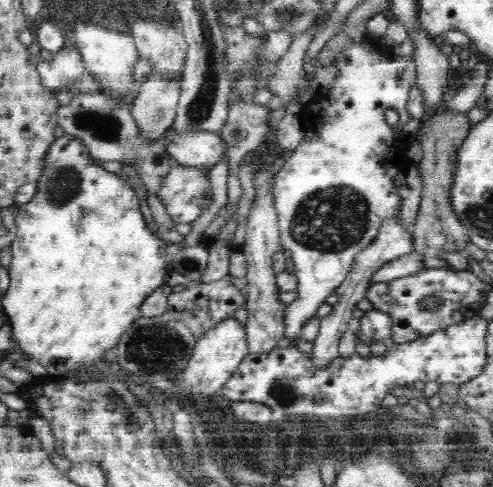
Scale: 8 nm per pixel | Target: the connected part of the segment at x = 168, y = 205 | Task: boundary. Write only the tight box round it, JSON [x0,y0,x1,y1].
[156,166,210,222]

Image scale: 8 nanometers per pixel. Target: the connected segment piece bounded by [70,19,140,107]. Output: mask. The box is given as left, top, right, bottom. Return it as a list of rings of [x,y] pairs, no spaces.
[[[90,19],[78,20],[78,22],[74,24],[74,30],[70,30],[70,32],[74,32],[74,36],[76,36],[74,40],[76,43],[75,47],[81,53],[85,70],[93,74],[95,80],[98,80],[100,84],[99,92],[109,94],[110,96],[112,96],[112,94],[113,96],[119,96],[123,104],[132,107],[134,98],[136,98],[136,94],[138,94],[138,86],[140,84],[134,81],[134,77],[132,77],[134,76],[134,66],[136,66],[136,62],[138,62],[138,58],[140,58],[134,35],[119,33],[112,29],[101,27],[95,23],[90,24]]]

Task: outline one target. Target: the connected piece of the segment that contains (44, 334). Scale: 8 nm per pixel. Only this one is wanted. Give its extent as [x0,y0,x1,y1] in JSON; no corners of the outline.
[2,134,166,377]

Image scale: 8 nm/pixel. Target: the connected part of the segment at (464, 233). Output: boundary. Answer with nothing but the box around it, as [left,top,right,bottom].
[412,114,471,258]

